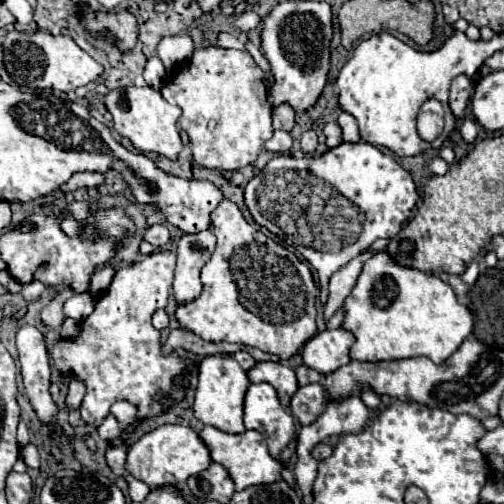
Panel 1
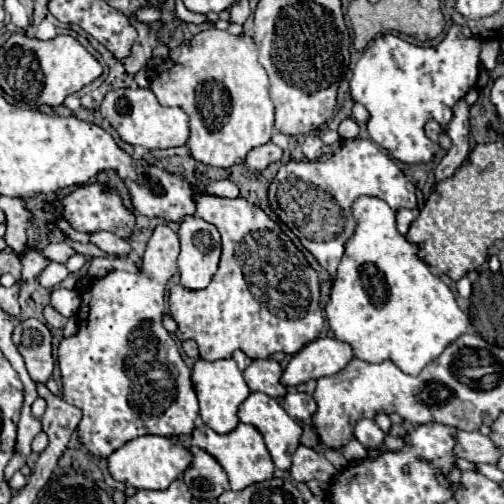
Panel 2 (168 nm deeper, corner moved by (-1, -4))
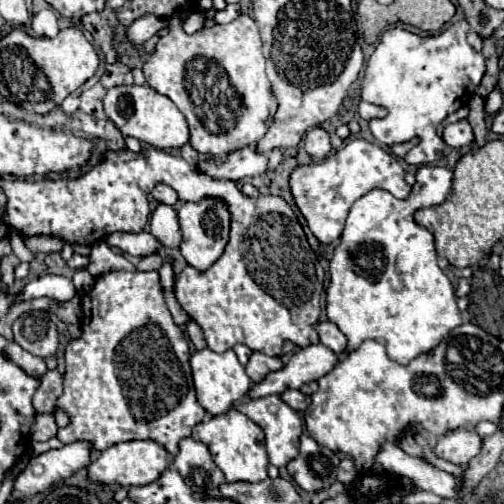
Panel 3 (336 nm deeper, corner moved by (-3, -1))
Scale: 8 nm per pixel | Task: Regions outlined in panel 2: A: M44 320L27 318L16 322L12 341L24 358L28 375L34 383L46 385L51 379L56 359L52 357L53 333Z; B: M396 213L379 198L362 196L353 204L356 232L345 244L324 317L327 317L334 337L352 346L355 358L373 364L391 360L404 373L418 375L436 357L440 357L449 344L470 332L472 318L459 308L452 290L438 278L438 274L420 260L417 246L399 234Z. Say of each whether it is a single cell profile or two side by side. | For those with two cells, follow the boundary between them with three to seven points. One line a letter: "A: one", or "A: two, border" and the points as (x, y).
A: one
B: one

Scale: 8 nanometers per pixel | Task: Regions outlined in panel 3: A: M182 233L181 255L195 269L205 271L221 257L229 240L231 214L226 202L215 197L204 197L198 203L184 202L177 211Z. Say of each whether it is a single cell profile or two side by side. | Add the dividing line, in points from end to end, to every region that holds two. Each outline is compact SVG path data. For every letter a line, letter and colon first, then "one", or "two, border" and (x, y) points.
A: one

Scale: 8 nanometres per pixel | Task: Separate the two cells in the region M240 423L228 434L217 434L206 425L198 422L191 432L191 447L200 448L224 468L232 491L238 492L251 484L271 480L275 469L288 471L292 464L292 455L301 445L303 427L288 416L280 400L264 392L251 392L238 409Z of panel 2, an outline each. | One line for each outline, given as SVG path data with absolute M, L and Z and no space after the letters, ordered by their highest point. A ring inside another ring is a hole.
M251 392L248 398L240 404L238 418L240 419L240 423L251 424L260 432L270 451L275 469L280 469L283 472L288 471L292 464L292 455L299 448L299 445L301 445L300 437L302 437L304 429L300 423L288 416L283 406L281 406L280 400L264 394L264 392Z
M198 422L193 432L191 432L191 436L191 447L204 450L204 452L207 452L218 461L226 474L228 474L228 480L234 492L244 490L251 484L271 480L275 477L275 464L270 456L270 451L260 432L251 424L238 423L237 428L232 432L217 434L206 423Z

